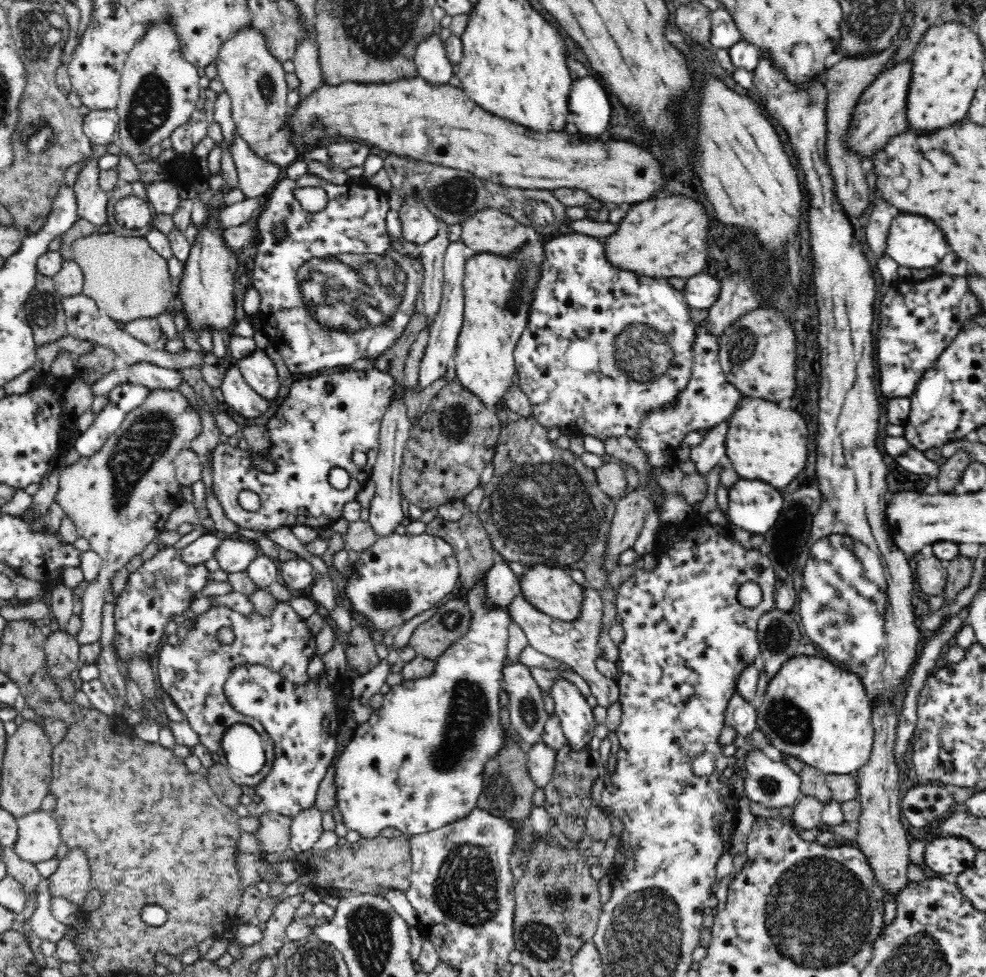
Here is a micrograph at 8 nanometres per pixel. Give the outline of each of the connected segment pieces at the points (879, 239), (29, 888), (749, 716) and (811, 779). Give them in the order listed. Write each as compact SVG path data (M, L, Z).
M878 202L869 214L870 218L867 221L868 225L864 234L876 257L882 258L882 254L886 252L888 228L890 228L890 222L894 220L896 214L898 214L898 210L888 206L888 202Z
M4 847L3 859L6 863L7 875L12 876L20 885L23 886L26 898L38 894L36 891L42 877L35 868L35 864L30 864L27 860L22 860L12 847Z
M737 692L734 693L727 706L725 726L734 728L737 736L744 737L749 743L752 732L757 728L754 704L746 701Z
M792 756L790 758L783 757L783 761L800 776L802 780L800 791L802 791L803 796L815 797L822 802L823 806L828 804L828 802L836 802L834 801L832 790L826 781L825 774L822 771Z

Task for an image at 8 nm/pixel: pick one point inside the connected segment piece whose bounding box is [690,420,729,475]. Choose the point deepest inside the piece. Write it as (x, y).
(711, 449)

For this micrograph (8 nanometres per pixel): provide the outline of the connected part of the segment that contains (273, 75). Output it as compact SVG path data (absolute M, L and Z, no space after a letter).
M250 26L238 31L222 43L215 62L217 76L231 98L232 121L238 135L260 159L282 168L292 164L296 159L297 145L286 119L286 114L292 112L286 97L286 72L282 69L282 62L268 51L260 31Z

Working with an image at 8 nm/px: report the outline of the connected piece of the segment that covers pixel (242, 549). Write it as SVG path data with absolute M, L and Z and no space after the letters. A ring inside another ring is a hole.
M223 537L218 544L218 550L213 556L219 564L219 568L227 574L242 572L247 570L247 566L261 554L258 547L253 542L230 540Z

